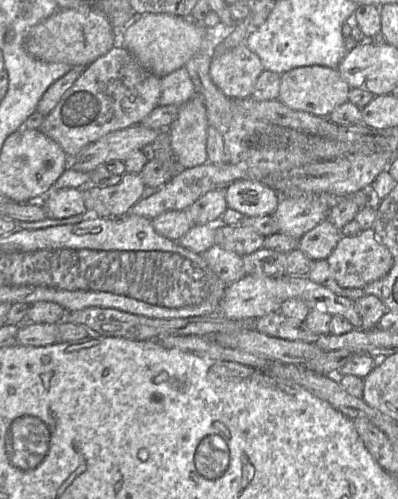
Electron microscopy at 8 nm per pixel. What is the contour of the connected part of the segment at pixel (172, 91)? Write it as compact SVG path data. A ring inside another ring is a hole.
M180 68L160 79L159 106L182 106L196 94L195 86L186 68Z

